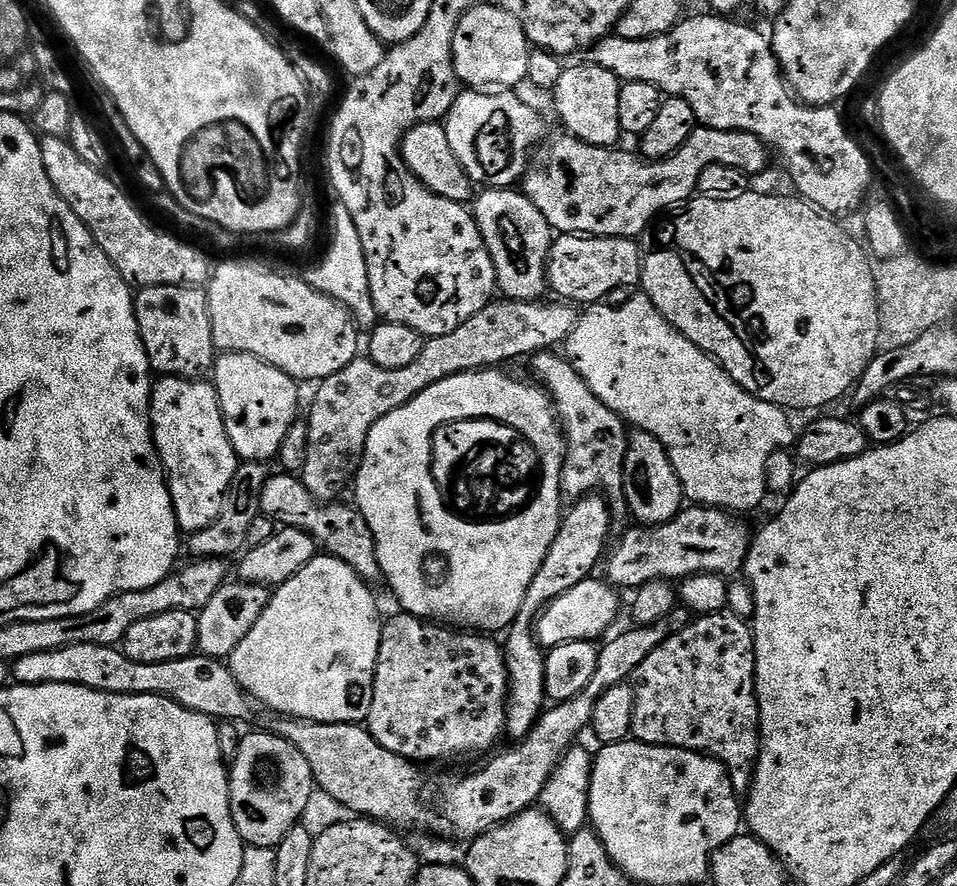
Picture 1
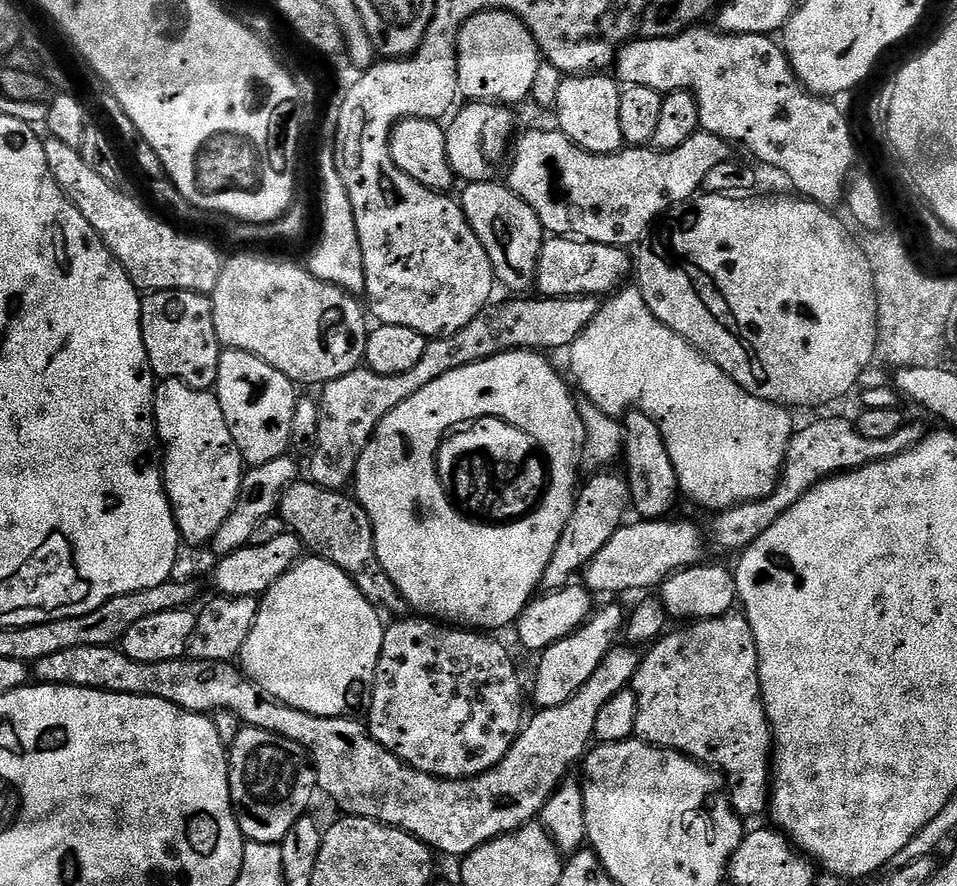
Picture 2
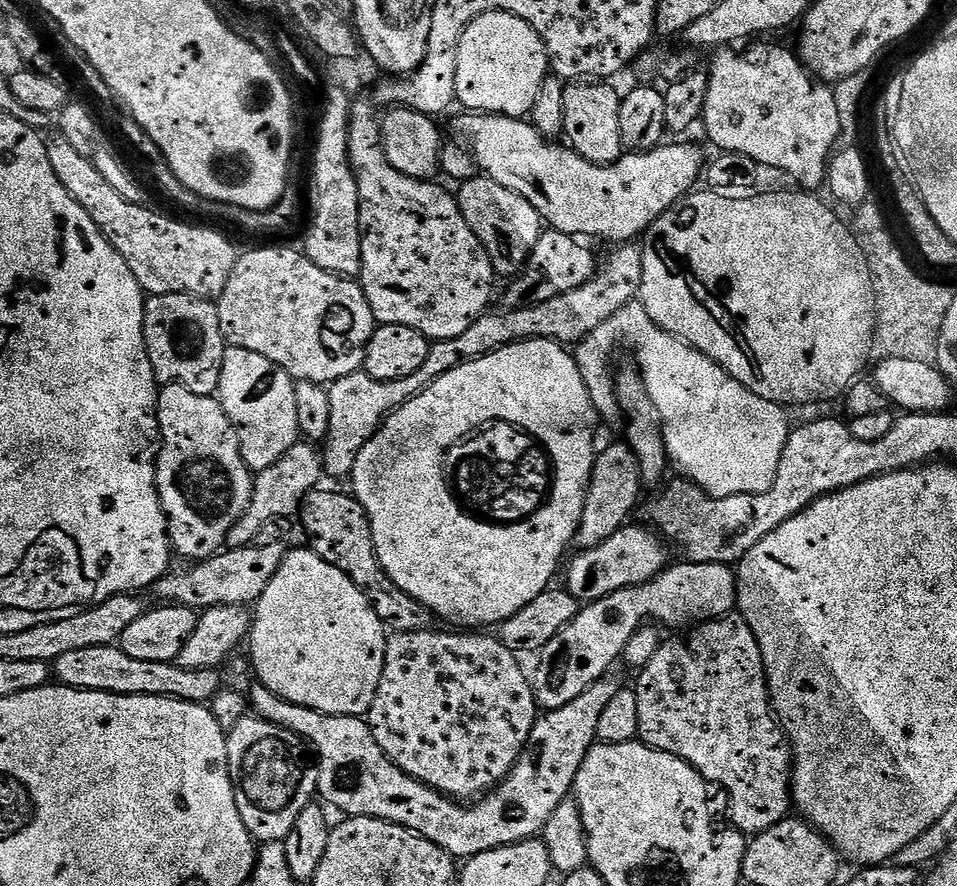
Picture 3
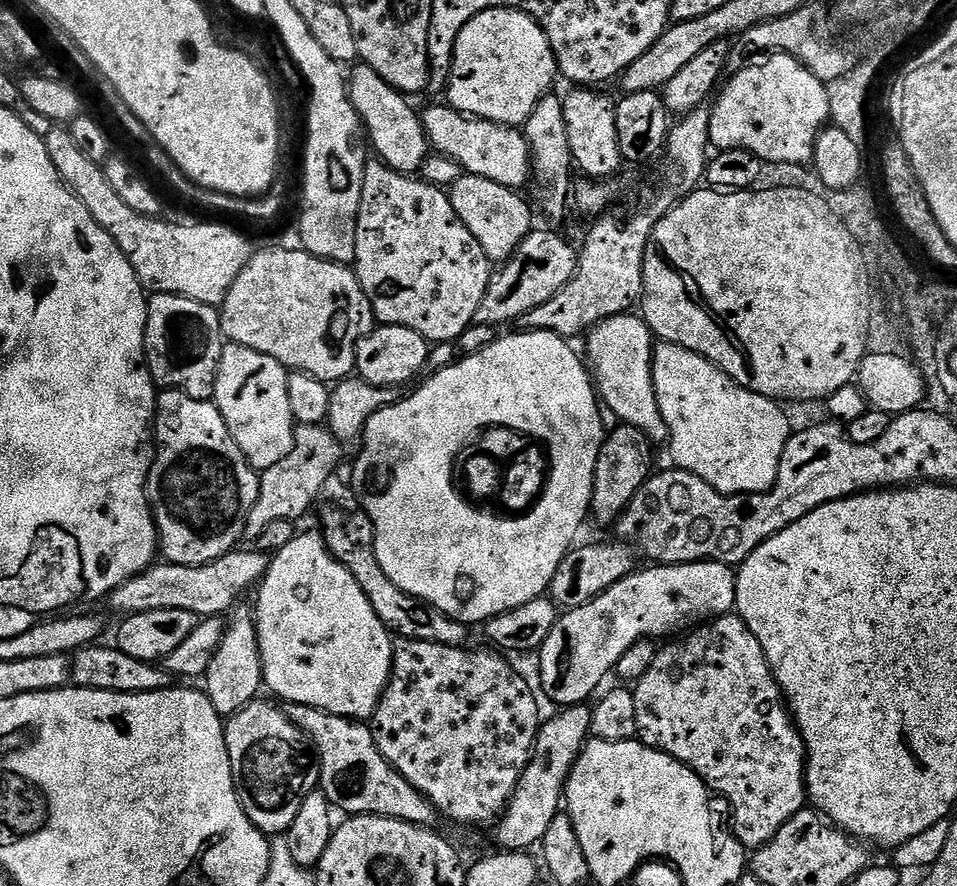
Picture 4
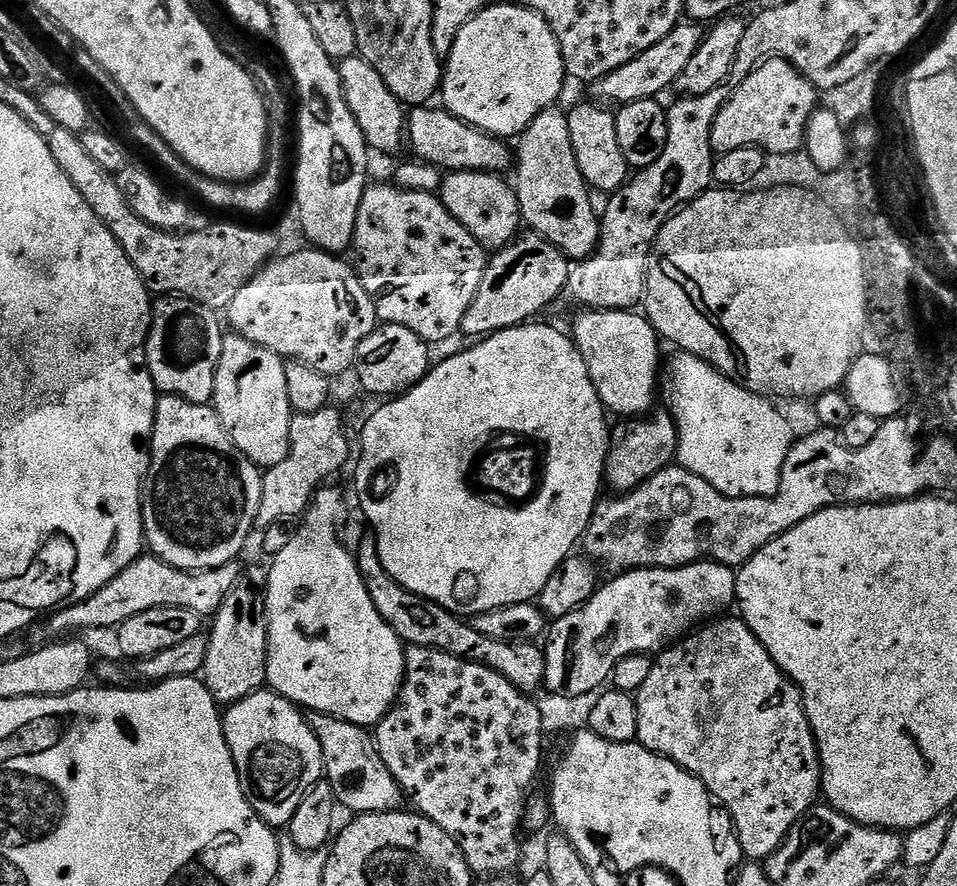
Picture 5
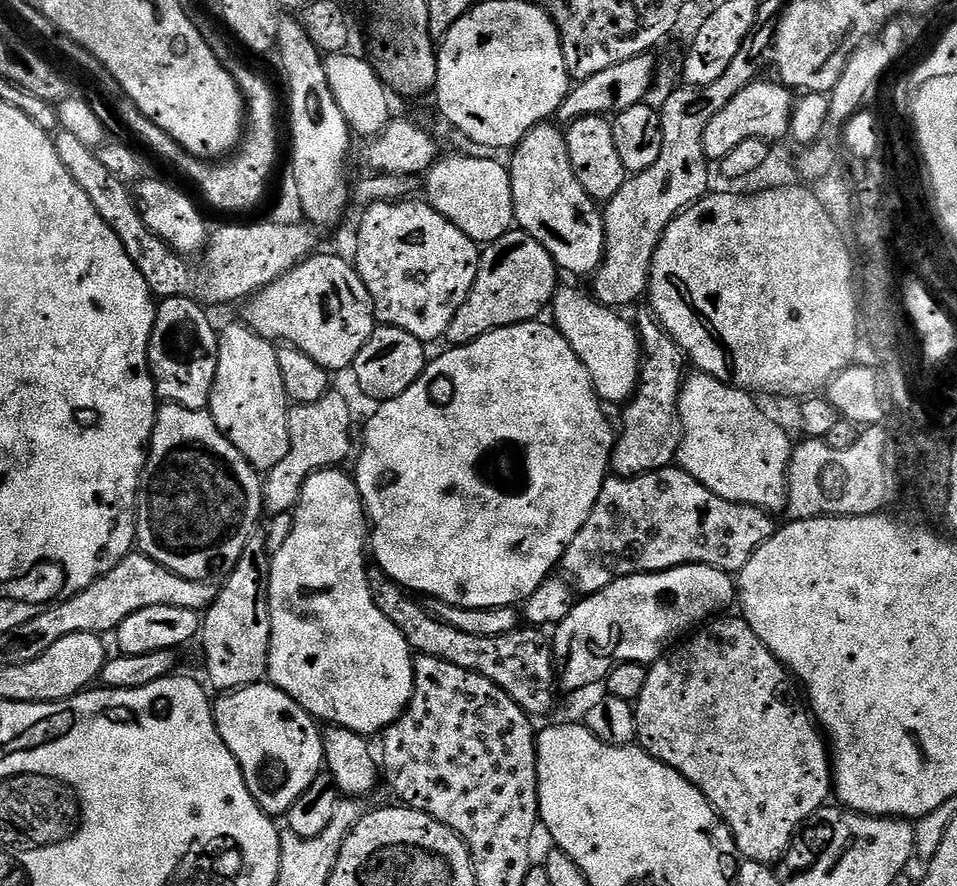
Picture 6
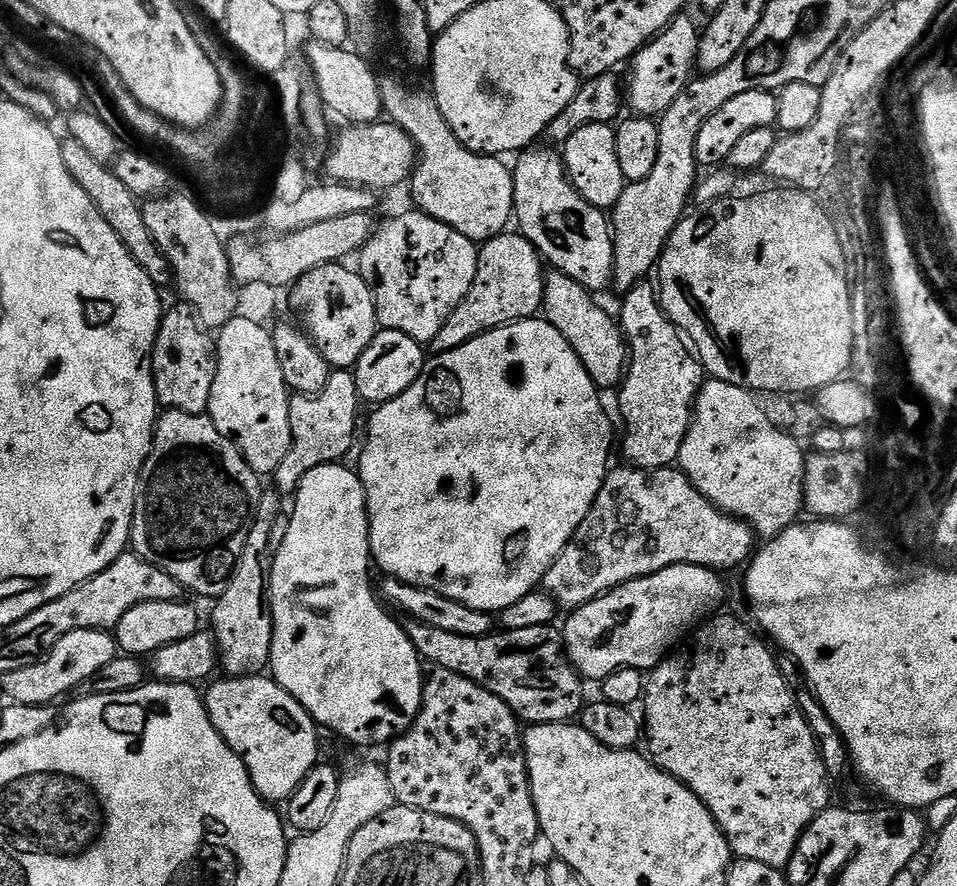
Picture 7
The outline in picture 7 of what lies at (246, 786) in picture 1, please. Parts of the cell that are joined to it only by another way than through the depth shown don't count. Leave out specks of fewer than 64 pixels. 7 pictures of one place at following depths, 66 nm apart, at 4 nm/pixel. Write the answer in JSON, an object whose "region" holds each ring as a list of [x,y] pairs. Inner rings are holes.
{"region":[[[267,675],[228,676],[223,679],[213,679],[207,685],[209,686],[208,692],[203,693],[204,705],[210,722],[230,746],[230,750],[234,750],[234,754],[243,758],[256,792],[269,802],[287,801],[289,796],[295,794],[300,783],[308,777],[310,770],[315,768],[321,759],[319,736],[321,733],[318,731],[316,721],[294,697],[286,690],[282,690],[282,686]]]}

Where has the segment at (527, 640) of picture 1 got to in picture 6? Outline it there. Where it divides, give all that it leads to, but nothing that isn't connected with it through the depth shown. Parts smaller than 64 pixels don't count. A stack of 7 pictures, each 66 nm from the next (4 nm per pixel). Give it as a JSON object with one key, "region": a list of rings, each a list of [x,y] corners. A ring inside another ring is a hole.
{"region":[[[647,315],[638,320],[642,345],[640,384],[636,387],[635,396],[623,405],[624,429],[619,429],[616,444],[612,448],[611,471],[625,478],[669,467],[679,457],[680,443],[684,437],[680,389],[686,379],[686,357],[678,342],[674,342],[655,315]]]}

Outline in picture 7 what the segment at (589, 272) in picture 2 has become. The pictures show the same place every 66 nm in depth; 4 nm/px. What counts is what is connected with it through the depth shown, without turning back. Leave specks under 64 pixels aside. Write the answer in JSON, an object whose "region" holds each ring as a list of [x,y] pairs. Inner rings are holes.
{"region":[[[516,230],[505,231],[503,236],[483,241],[479,253],[474,282],[454,314],[446,318],[446,326],[442,326],[432,339],[430,348],[433,353],[449,352],[478,338],[483,332],[533,319],[543,309],[546,264],[525,236]]]}

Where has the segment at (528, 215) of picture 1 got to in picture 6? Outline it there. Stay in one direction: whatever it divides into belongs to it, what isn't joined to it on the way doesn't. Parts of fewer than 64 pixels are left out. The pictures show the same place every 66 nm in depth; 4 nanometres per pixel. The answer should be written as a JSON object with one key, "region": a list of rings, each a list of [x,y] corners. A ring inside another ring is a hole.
{"region":[[[444,156],[428,169],[422,184],[427,203],[438,210],[458,230],[481,246],[493,244],[514,228],[514,206],[510,174],[505,165],[484,156]]]}

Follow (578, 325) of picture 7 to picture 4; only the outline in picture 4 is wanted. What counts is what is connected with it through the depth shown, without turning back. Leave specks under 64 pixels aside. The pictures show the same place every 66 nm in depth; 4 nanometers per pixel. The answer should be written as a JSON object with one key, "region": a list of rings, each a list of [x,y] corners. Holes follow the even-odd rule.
{"region":[[[636,314],[606,318],[601,324],[593,326],[587,333],[587,340],[588,356],[586,352],[586,360],[594,369],[594,383],[603,407],[614,410],[620,424],[629,424],[642,430],[642,434],[647,440],[651,440],[653,445],[660,446],[660,443],[665,443],[668,440],[668,427],[658,410],[658,398],[654,390],[654,378],[652,377],[654,337],[651,330],[648,329],[648,323]]]}

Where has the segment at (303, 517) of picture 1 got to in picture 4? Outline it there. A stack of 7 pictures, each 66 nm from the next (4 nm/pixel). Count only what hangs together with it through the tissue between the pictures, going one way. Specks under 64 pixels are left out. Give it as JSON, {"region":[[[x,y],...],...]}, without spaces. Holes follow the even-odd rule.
{"region":[[[324,508],[320,512],[318,528],[328,551],[336,557],[339,564],[346,566],[346,570],[350,570],[350,574],[354,574],[354,578],[362,586],[362,594],[366,594],[370,606],[374,606],[374,614],[378,614],[378,618],[386,625],[389,633],[406,640],[438,642],[455,648],[467,645],[469,625],[460,624],[454,618],[442,614],[438,606],[430,606],[430,602],[414,594],[406,594],[406,590],[394,586],[394,582],[386,578],[386,570],[382,570],[378,562],[376,531],[372,519],[364,515],[363,511],[355,511],[347,512],[344,508]]]}

